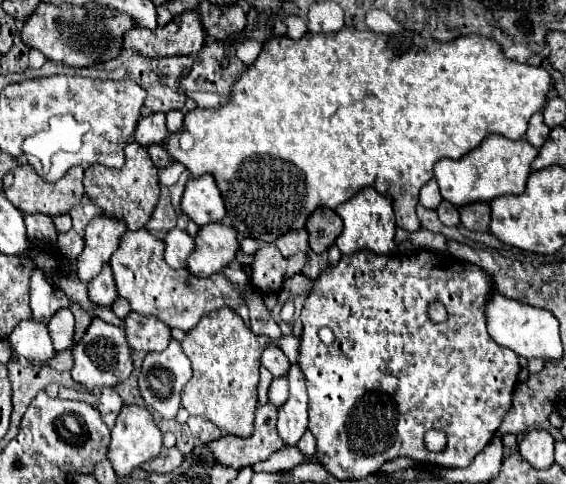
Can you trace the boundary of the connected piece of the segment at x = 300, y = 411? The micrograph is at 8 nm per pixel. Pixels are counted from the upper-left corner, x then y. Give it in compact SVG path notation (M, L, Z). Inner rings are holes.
M291 357L291 371L289 371L289 399L279 407L279 421L277 431L281 439L295 447L297 441L307 431L307 389L305 389L305 377L299 369L299 363L295 363L295 357Z

